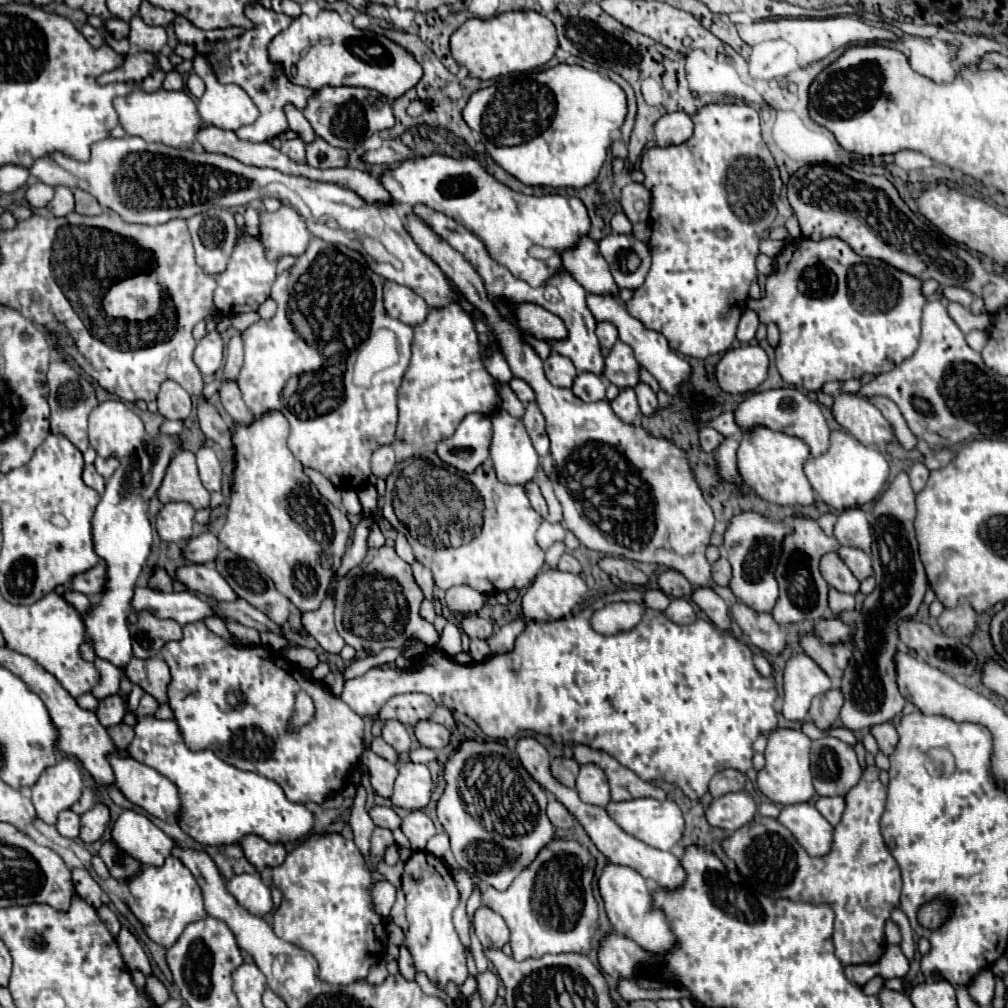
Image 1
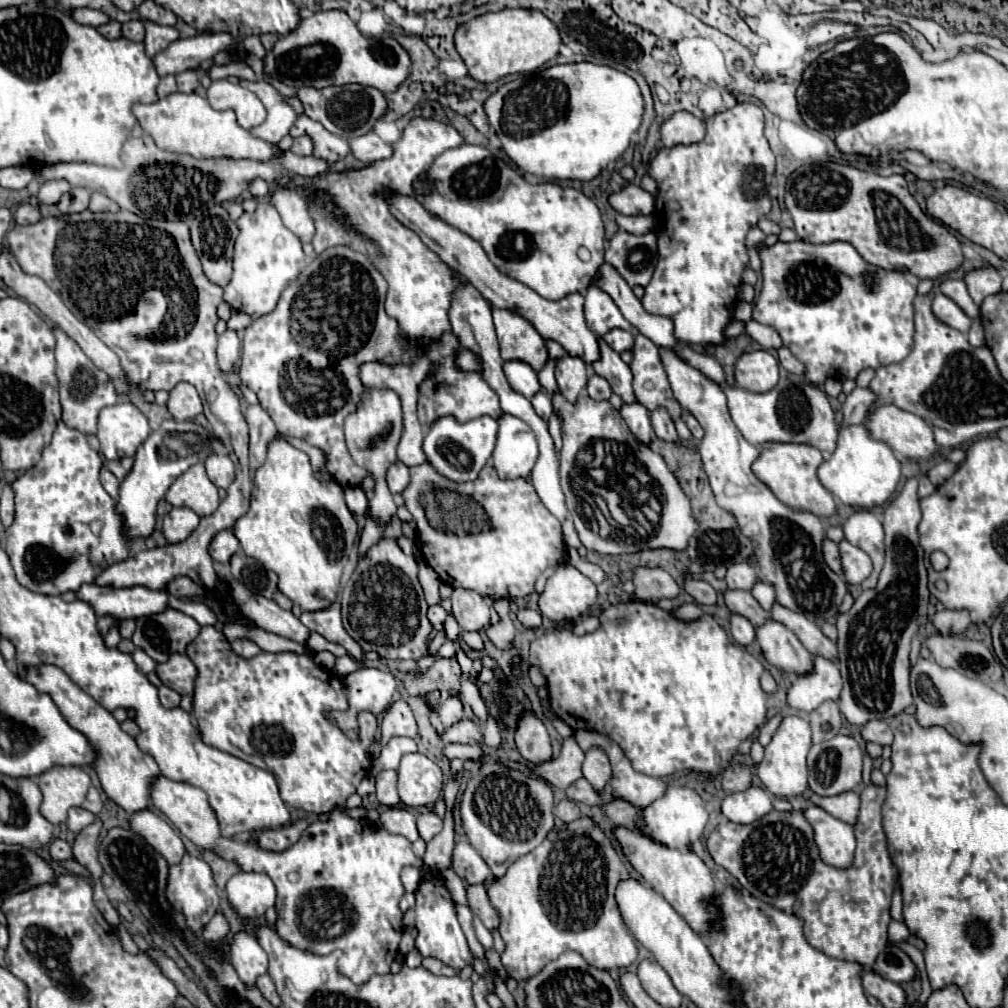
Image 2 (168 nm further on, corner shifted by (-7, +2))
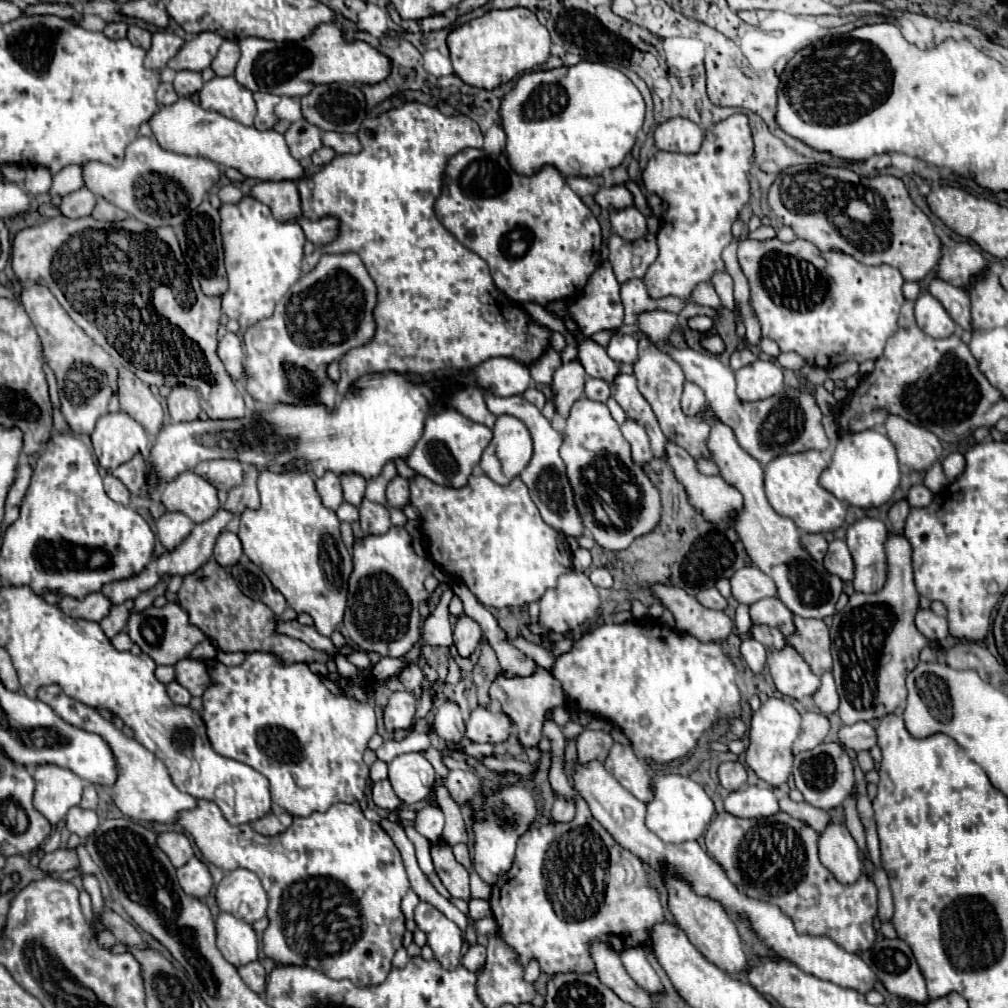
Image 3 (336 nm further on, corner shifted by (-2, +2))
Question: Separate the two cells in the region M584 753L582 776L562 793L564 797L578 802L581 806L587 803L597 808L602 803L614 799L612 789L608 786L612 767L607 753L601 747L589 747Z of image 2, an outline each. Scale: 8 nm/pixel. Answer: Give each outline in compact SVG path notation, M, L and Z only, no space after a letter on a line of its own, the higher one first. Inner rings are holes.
M589 747L584 751L582 776L591 783L595 792L603 792L608 786L612 775L612 767L607 753L601 747Z
M583 776L579 777L574 783L571 783L567 790L562 791L562 793L564 797L578 802L581 806L584 806L583 803L587 803L587 805L593 805L594 808L614 799L610 786L606 786L603 792L595 792L591 783L588 783L587 779Z

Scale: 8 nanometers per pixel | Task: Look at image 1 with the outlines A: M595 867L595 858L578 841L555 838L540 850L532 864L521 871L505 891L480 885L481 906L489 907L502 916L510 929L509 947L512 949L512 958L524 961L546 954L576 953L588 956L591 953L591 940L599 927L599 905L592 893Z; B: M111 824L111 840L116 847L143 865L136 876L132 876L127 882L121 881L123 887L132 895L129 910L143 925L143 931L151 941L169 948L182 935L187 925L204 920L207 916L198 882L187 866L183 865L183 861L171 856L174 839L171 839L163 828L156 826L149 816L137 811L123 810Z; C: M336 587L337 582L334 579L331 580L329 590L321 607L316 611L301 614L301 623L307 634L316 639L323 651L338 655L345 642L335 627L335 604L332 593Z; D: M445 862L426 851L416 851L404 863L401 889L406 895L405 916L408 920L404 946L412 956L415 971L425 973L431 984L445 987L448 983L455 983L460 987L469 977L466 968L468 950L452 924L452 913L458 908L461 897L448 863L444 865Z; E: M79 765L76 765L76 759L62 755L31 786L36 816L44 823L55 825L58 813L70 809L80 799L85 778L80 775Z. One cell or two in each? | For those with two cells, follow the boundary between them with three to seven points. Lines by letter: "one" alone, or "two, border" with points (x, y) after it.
A: one
B: two, border (170, 856), (159, 866), (143, 866)
C: one
D: one
E: one

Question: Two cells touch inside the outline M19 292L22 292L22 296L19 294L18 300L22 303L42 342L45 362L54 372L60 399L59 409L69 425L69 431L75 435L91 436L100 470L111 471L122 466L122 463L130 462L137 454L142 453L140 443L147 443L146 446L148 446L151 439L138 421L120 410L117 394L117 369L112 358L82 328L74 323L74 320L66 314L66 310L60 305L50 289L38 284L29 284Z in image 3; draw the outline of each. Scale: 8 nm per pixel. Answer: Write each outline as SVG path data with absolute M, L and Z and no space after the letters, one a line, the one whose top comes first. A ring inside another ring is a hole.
M29 284L19 292L22 292L22 296L19 294L18 300L42 342L45 362L54 372L60 399L59 409L69 425L69 431L75 435L91 436L99 417L120 411L116 365L110 355L66 314L50 289Z
M123 411L99 417L91 434L92 446L100 470L114 470L142 453L140 443L150 445L149 434L138 421Z

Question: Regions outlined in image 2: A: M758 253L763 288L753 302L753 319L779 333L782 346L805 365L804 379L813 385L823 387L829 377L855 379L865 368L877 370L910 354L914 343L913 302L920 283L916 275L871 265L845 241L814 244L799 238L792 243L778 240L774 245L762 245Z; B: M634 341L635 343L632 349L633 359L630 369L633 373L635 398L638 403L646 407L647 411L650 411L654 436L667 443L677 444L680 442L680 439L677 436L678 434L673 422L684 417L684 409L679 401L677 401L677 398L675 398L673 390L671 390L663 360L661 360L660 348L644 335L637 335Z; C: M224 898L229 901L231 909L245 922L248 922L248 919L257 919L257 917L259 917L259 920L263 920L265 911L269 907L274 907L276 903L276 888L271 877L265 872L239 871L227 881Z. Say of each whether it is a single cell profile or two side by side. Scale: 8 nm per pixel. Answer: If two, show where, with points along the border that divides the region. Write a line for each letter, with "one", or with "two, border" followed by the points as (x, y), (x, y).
A: one
B: two, border (650, 412), (656, 407), (662, 406), (673, 421)
C: one

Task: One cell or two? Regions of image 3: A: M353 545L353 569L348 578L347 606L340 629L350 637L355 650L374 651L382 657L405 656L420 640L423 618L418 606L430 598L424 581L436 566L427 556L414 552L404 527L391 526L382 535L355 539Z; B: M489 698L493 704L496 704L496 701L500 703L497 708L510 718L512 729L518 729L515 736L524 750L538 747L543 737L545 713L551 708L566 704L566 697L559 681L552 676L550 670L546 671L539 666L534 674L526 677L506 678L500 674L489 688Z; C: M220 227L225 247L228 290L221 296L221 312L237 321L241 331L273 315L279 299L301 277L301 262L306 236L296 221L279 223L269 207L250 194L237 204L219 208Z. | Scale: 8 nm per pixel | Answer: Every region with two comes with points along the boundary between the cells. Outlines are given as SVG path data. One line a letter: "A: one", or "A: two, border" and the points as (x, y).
A: one
B: one
C: one

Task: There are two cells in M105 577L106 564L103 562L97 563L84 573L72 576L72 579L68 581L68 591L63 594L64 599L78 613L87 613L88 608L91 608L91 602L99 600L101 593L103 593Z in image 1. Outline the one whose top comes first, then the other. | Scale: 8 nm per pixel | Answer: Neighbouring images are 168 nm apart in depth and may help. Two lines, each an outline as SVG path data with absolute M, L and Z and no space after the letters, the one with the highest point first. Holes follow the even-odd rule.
M99 562L92 569L72 576L72 579L68 581L67 589L87 595L92 600L99 600L104 590L105 577L106 564Z
M68 590L64 592L63 596L64 599L67 600L67 603L69 603L69 605L72 605L72 607L76 609L78 613L87 613L88 608L91 608L91 602L93 600L87 597L87 595L83 595L77 591Z

